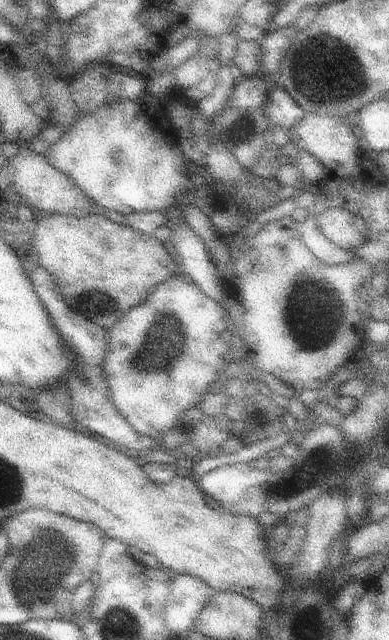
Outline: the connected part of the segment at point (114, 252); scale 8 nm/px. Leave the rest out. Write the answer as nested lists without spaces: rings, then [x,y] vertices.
[[[98,210],[86,218],[38,214],[30,244],[38,254],[38,264],[58,280],[66,302],[106,330],[120,322],[128,310],[142,306],[164,280],[184,274],[182,264],[174,262],[156,236],[110,222]]]

